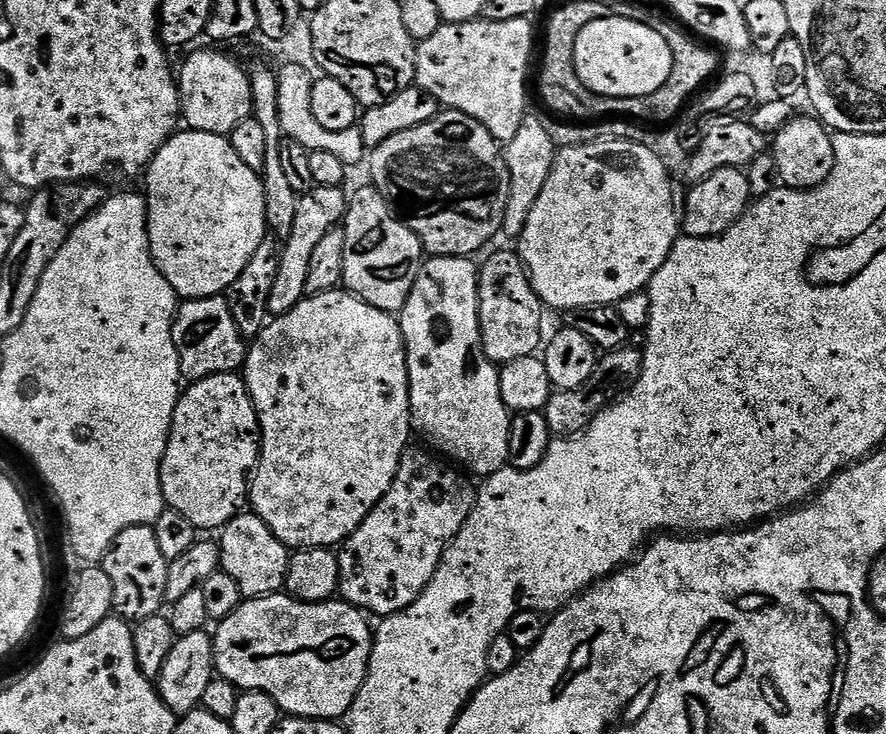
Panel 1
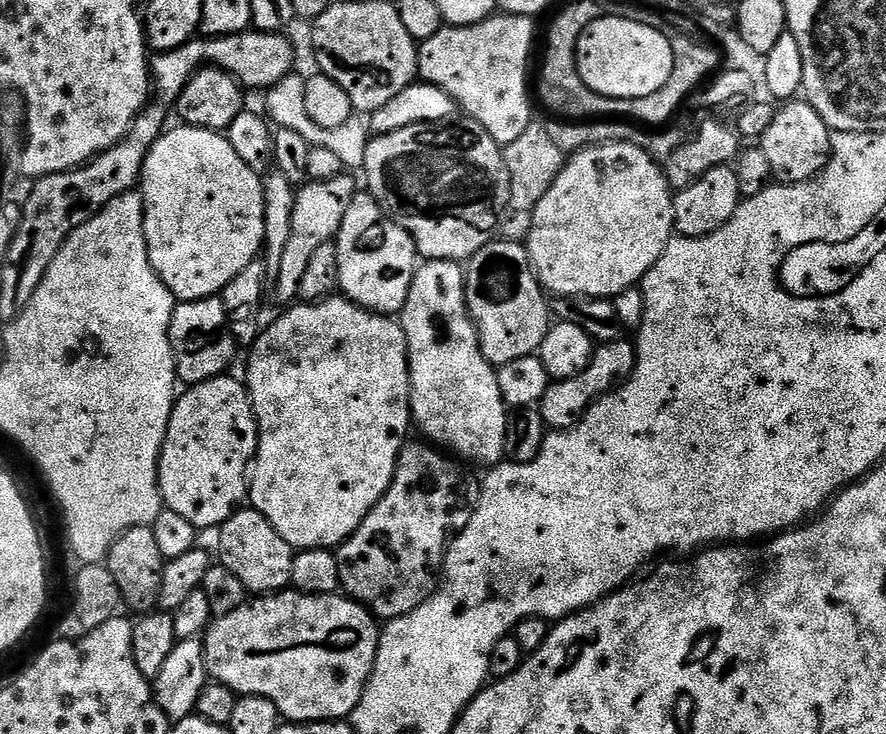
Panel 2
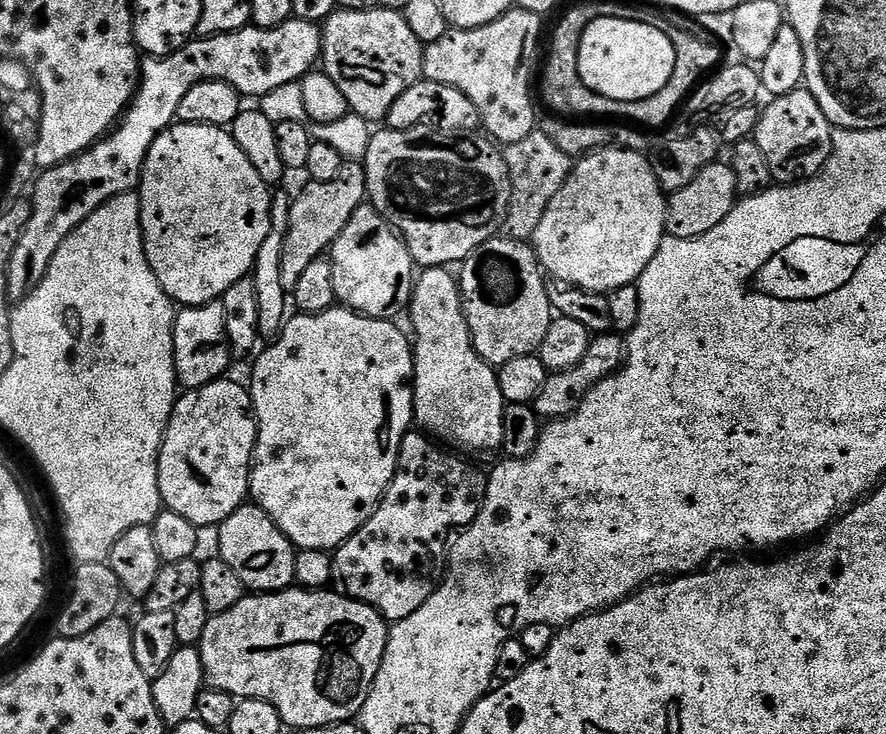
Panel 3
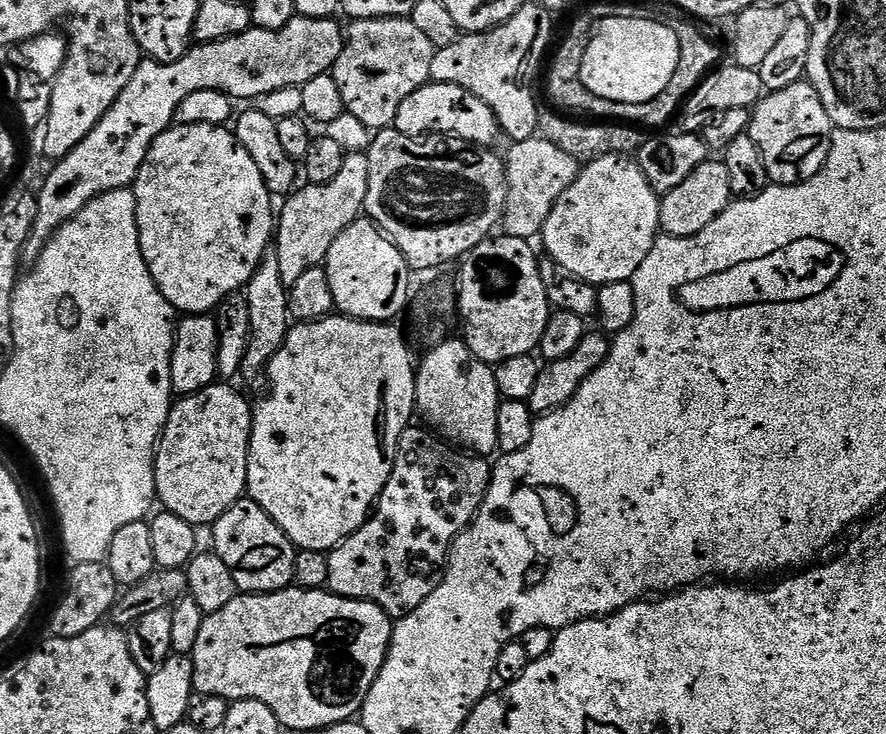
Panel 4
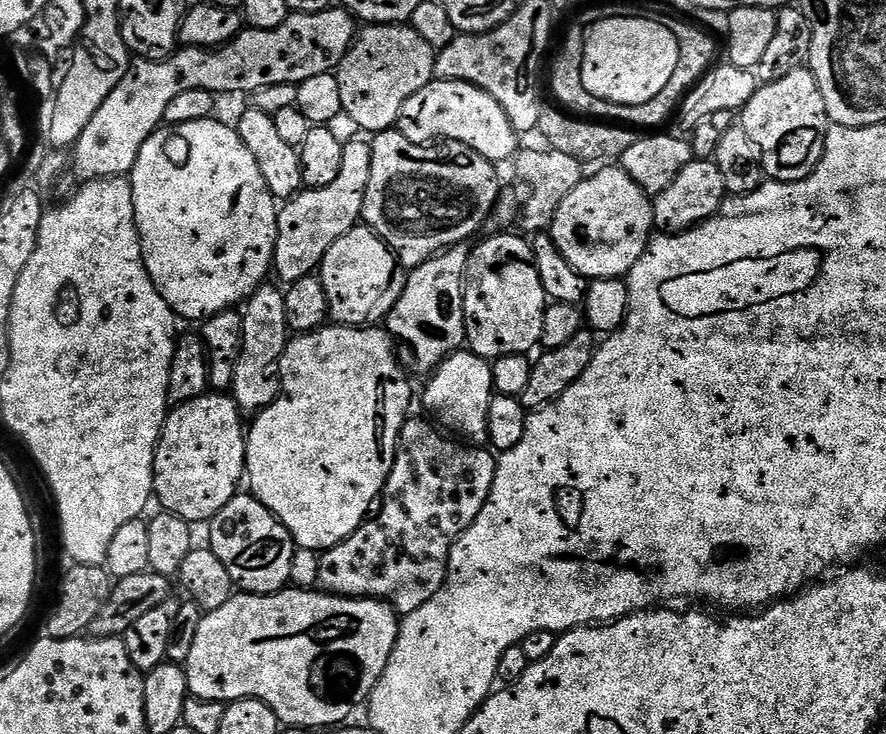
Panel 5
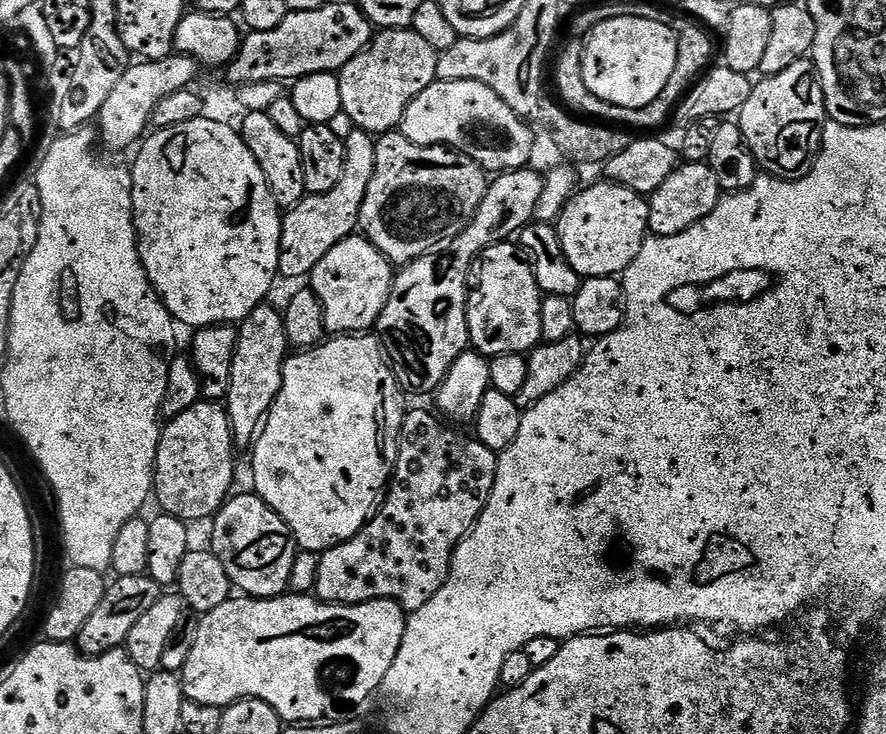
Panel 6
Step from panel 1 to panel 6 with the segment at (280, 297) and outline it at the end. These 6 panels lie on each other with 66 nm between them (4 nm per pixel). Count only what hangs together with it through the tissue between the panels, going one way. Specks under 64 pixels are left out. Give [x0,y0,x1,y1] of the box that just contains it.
[279,130,377,280]

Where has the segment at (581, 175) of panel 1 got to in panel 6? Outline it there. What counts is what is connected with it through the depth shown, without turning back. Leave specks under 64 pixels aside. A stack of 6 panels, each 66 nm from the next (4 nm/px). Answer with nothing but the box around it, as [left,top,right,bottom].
[555,182,648,278]

